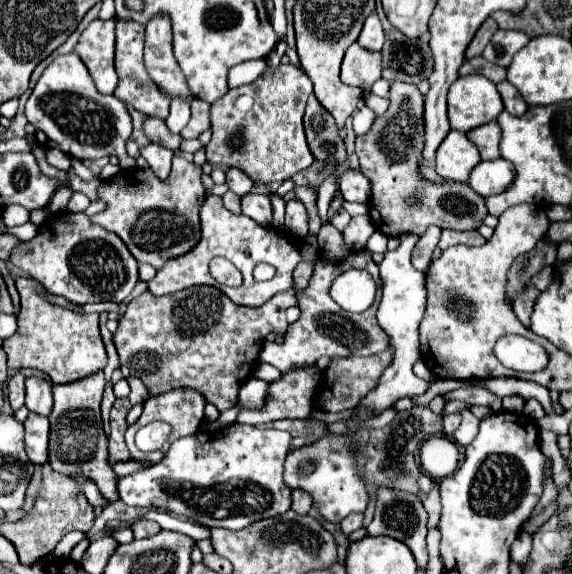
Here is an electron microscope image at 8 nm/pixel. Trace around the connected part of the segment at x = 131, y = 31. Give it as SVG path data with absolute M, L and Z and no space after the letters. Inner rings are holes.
M115 18L115 22L117 22L115 68L117 68L117 74L119 74L119 84L113 92L113 96L117 96L121 102L133 106L141 114L157 116L157 118L165 120L169 116L171 98L169 98L169 94L161 92L161 88L151 80L151 76L145 70L145 64L143 64L143 26L139 22L133 22L133 20L125 22L121 18Z

